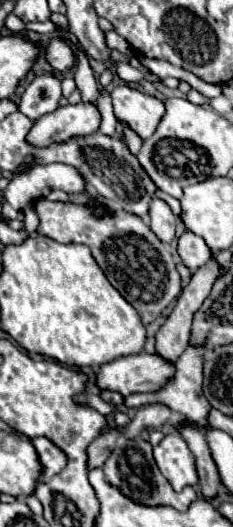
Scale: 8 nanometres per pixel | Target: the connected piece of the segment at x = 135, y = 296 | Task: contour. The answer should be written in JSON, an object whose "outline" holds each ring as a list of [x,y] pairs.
{"outline":[[[45,199],[35,201],[35,211],[41,219],[41,235],[47,235],[59,243],[83,243],[91,249],[109,283],[121,293],[123,299],[133,305],[143,325],[155,321],[163,313],[163,309],[167,309],[171,301],[181,293],[181,277],[175,269],[173,255],[141,217],[131,217],[131,213],[115,211],[115,215],[95,219],[85,205],[51,203]]]}

